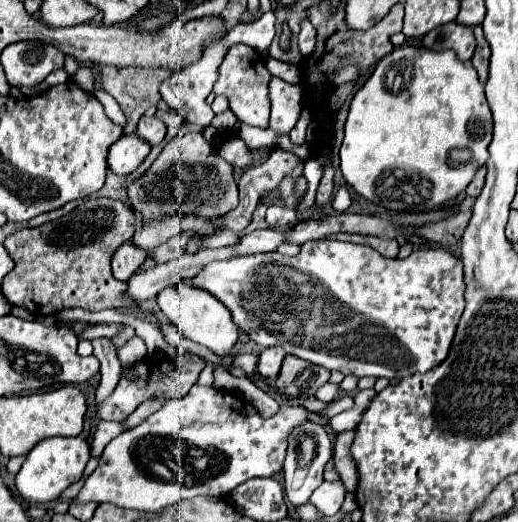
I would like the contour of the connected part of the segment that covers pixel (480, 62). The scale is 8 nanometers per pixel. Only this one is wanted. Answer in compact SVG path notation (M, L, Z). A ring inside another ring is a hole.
M481 26L475 28L475 40L477 40L477 48L475 48L475 54L471 58L471 64L477 70L480 81L485 84L488 79L491 50L487 40L485 40L485 36L483 36L483 28Z

